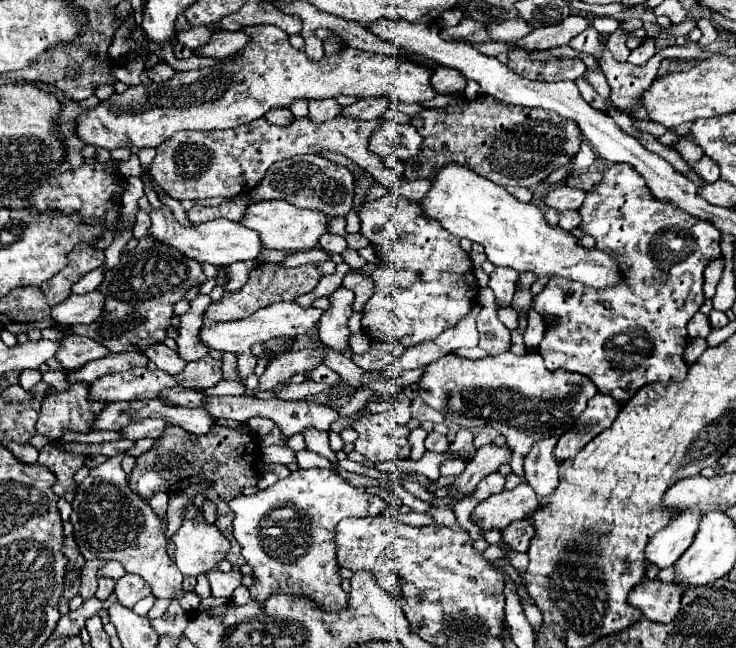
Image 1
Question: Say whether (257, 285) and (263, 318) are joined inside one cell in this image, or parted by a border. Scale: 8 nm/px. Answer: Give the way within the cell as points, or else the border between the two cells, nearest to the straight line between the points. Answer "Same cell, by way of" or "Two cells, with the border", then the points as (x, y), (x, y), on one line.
Two cells, with the border (208, 321), (237, 321), (249, 317), (251, 314), (256, 313), (258, 309), (266, 308), (268, 305), (273, 305), (280, 301), (295, 301)

